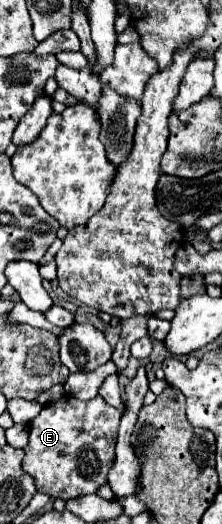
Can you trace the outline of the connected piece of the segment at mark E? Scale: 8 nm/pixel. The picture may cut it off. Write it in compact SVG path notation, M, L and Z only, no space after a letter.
M64 395L42 407L38 417L28 423L28 445L24 447L22 469L34 479L40 493L58 497L62 501L96 493L108 483L108 471L114 463L114 447L118 437L120 413L112 409L102 397L80 401Z

